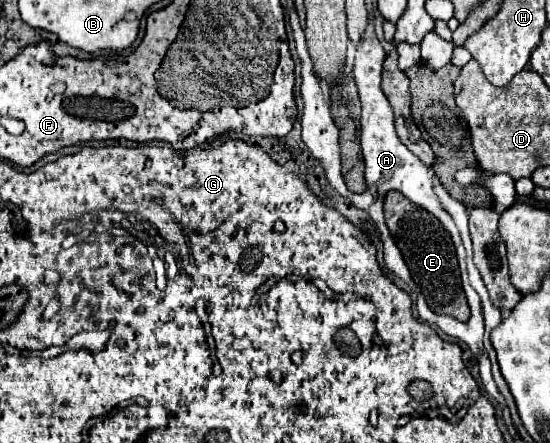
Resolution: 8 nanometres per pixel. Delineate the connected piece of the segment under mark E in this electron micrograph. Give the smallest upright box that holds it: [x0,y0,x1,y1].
[384,191,470,321]

